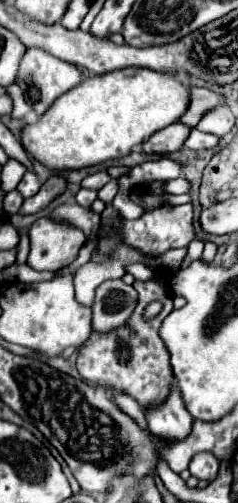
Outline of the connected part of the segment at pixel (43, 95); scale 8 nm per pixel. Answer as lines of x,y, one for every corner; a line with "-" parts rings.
26,47
24,61
20,63
20,73
16,79
26,95
26,101
34,107
34,111
38,115
46,113
50,109
50,105
64,93
68,93
70,89
74,89
76,85
82,83
82,73
75,65
58,59
45,51
36,47

